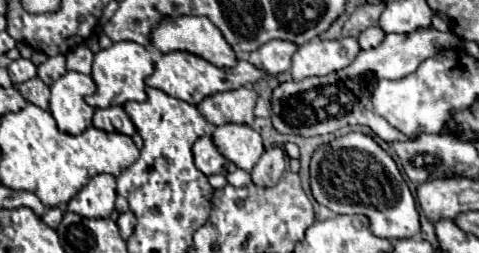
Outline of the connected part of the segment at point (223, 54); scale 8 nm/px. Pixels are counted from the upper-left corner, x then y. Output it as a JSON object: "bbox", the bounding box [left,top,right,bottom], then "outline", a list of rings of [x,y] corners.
{"bbox":[153,17,239,67],"outline":[[[167,17],[161,21],[161,25],[153,31],[153,47],[161,53],[171,51],[189,51],[193,55],[199,55],[207,61],[211,61],[217,67],[233,67],[239,61],[239,55],[233,51],[233,47],[225,41],[223,33],[207,19],[207,17]]]}

